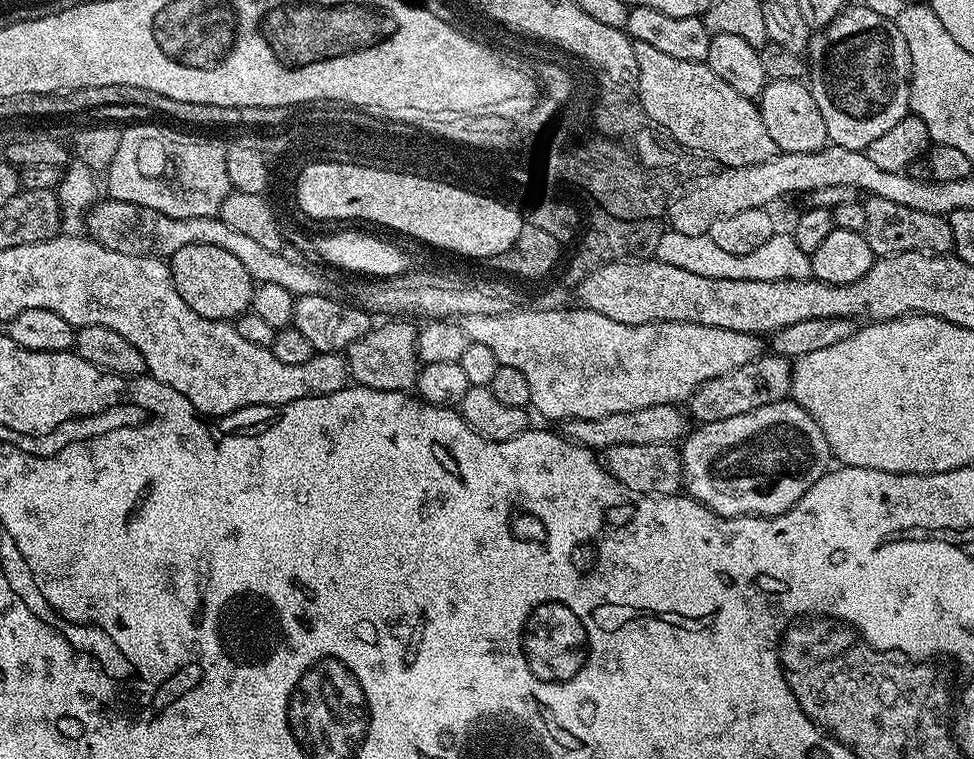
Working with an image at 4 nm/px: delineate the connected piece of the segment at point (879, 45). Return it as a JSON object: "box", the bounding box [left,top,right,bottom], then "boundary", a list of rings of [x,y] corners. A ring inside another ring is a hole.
{"box":[806,6,912,152],"boundary":[[[863,6],[845,7],[840,16],[830,22],[830,26],[813,31],[808,41],[806,64],[810,69],[812,97],[814,102],[818,102],[818,110],[822,110],[822,122],[826,122],[831,143],[846,150],[863,152],[870,146],[870,142],[874,142],[874,138],[886,134],[886,130],[909,115],[908,85],[912,83],[910,50],[896,21],[882,18],[882,14],[874,14],[874,10]]]}

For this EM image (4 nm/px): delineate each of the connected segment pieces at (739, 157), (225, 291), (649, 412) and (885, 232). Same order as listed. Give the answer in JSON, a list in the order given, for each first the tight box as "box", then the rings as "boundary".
[{"box":[632,40,778,168],"boundary":[[[632,40],[638,58],[638,78],[634,85],[644,113],[671,139],[696,148],[708,149],[708,157],[724,168],[754,166],[777,155],[778,149],[755,99],[738,94],[734,86],[722,82],[707,62],[682,62],[670,58],[647,42]]]},{"box":[170,244,252,321],"boundary":[[[191,244],[182,246],[170,258],[172,281],[182,294],[182,302],[194,310],[194,314],[202,314],[202,318],[211,320],[235,321],[237,316],[249,311],[252,307],[252,275],[230,254],[230,250],[222,250],[222,246],[206,246]]]},{"box":[562,404,690,450],"boundary":[[[674,404],[646,406],[642,410],[630,410],[626,414],[610,414],[606,418],[578,418],[565,420],[562,434],[568,440],[593,450],[607,450],[619,444],[676,444],[683,441],[690,431],[690,420]]]},{"box":[862,196,954,257],"boundary":[[[868,196],[863,201],[863,206],[866,210],[866,230],[862,235],[866,238],[873,257],[921,250],[929,254],[948,254],[953,251],[954,234],[950,230],[947,216],[910,210],[910,206],[898,206],[898,202],[890,202],[877,196]]]}]

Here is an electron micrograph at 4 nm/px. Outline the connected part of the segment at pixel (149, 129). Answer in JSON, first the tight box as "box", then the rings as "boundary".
{"box":[106,124,233,218],"boundary":[[[132,124],[120,133],[118,150],[106,173],[107,195],[113,200],[130,202],[137,208],[149,208],[170,218],[206,218],[219,216],[222,202],[233,191],[226,170],[227,147],[216,140],[199,140],[188,132],[175,132],[160,124]]]}

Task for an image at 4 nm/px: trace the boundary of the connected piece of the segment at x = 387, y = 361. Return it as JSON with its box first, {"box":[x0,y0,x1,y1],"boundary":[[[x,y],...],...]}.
{"box":[346,318,422,392],"boundary":[[[388,318],[384,321],[386,321],[385,324],[377,323],[358,342],[350,342],[350,346],[346,349],[349,377],[362,388],[408,392],[415,389],[416,376],[422,367],[420,355],[416,352],[417,325],[407,324],[407,319],[404,318]]]}

